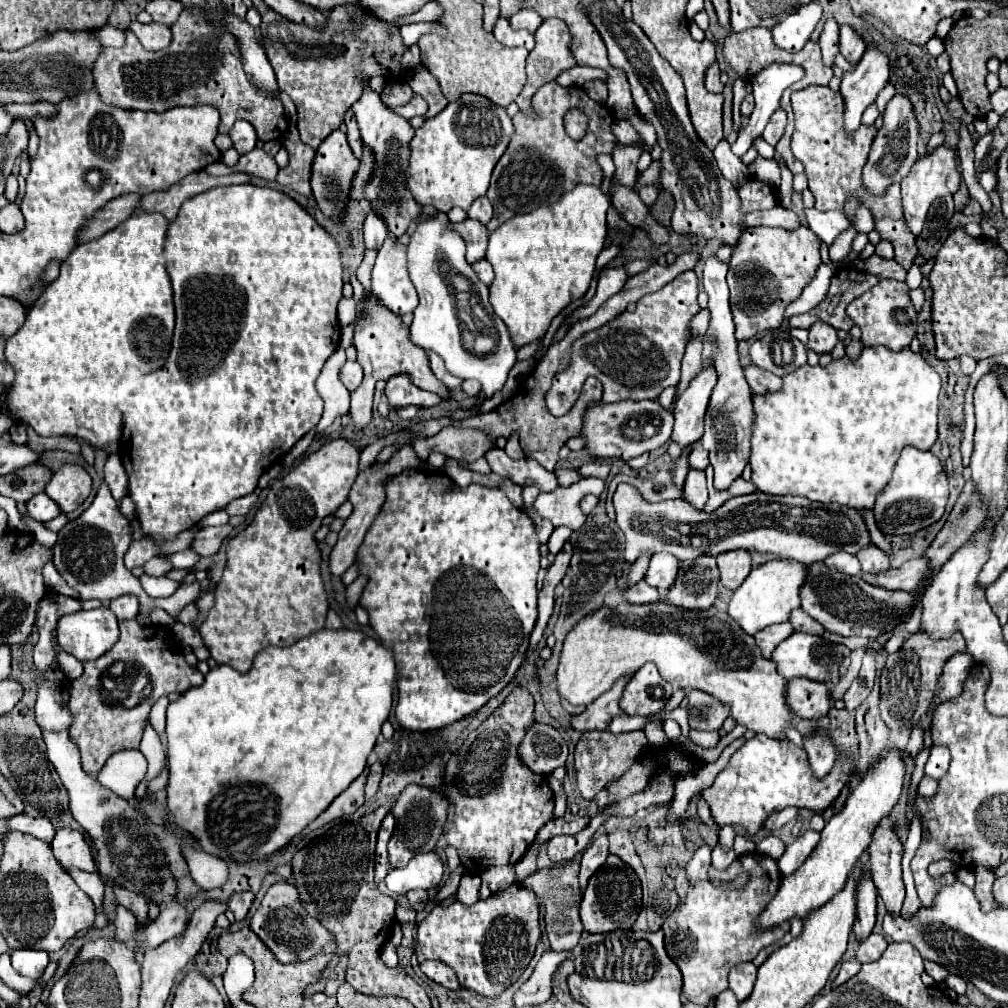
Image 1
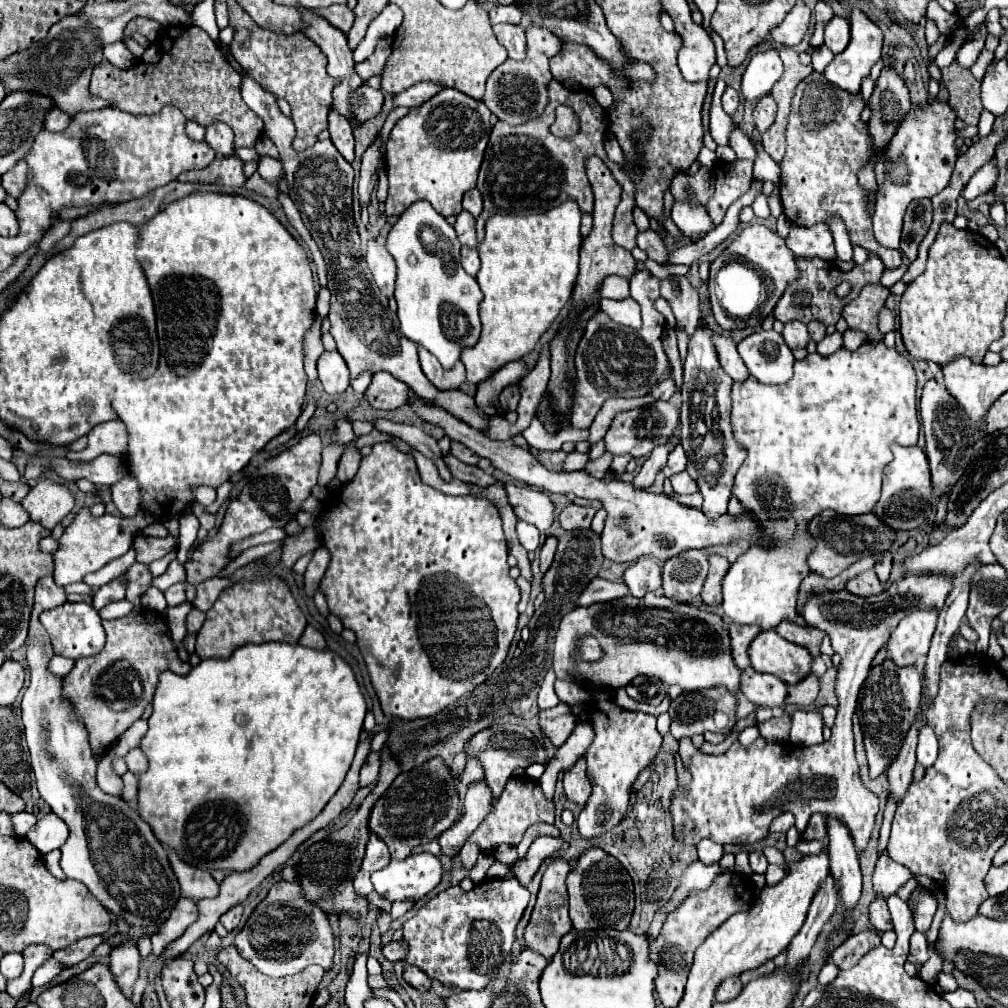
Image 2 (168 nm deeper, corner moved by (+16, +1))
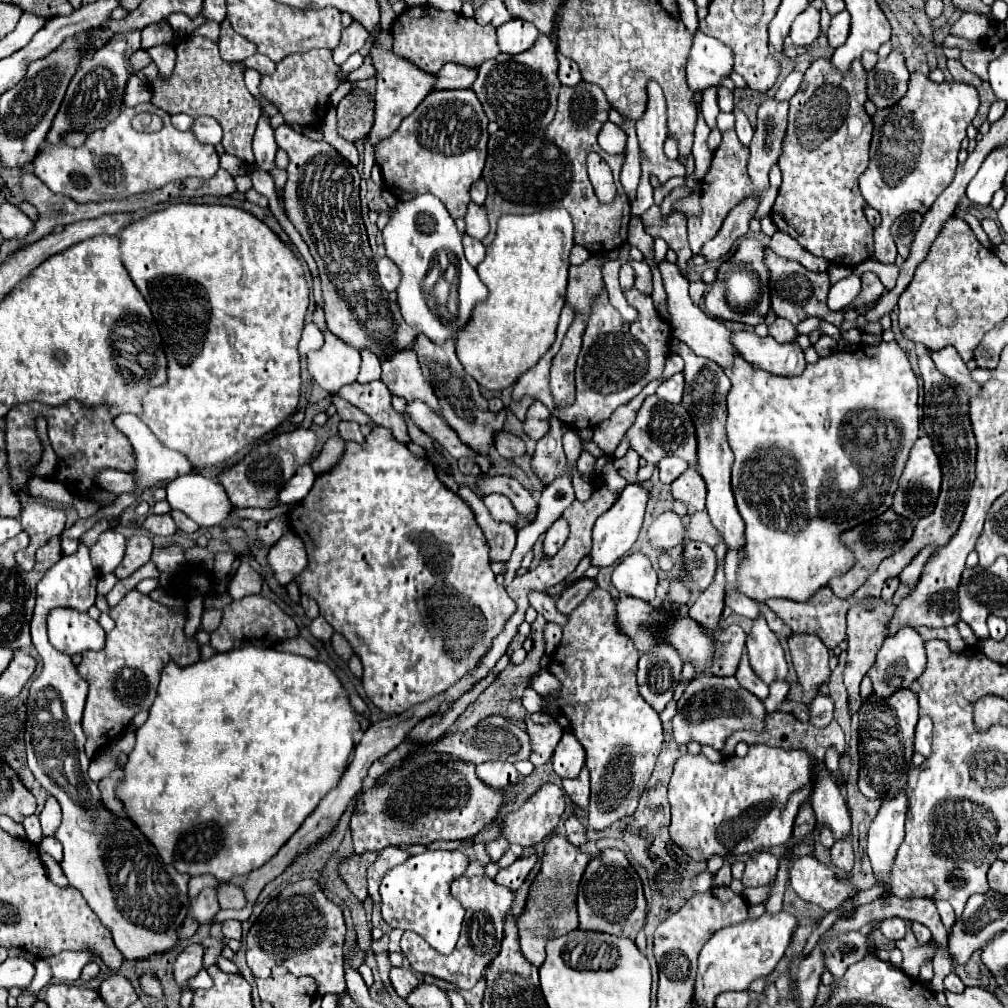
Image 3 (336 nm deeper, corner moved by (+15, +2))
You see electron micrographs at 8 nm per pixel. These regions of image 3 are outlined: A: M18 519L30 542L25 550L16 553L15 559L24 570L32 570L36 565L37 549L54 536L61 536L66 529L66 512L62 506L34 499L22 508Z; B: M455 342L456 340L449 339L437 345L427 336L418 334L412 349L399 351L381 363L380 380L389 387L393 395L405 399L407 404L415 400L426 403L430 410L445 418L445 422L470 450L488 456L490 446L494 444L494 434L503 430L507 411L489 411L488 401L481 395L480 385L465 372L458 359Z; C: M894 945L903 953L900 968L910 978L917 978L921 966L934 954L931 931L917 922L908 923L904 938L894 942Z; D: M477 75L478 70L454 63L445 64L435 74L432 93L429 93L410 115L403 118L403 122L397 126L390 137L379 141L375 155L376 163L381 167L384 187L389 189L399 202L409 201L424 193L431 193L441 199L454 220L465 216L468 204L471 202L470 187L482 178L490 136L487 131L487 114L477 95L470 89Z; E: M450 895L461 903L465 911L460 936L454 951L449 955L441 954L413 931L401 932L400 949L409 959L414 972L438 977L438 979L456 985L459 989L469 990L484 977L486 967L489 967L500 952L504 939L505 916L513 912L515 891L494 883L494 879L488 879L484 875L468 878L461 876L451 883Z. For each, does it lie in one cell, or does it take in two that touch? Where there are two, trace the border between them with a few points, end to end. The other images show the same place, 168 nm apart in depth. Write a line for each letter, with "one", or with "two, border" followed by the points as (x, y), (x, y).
A: one
B: two, border (411, 349), (416, 355), (421, 373), (432, 386), (433, 393), (440, 404), (441, 414)
C: two, border (908, 926), (919, 944), (931, 942)
D: two, border (469, 88), (437, 89), (432, 91)
E: one

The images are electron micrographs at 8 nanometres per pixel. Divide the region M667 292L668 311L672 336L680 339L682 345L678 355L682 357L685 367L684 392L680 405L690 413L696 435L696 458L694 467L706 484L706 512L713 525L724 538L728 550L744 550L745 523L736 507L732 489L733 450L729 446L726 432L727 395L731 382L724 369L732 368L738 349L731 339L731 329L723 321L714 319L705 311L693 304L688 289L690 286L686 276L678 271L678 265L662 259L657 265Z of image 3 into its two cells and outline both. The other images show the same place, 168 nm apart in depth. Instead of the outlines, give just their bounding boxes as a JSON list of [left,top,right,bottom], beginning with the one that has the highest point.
[[657,258,738,369],[678,344,745,550]]

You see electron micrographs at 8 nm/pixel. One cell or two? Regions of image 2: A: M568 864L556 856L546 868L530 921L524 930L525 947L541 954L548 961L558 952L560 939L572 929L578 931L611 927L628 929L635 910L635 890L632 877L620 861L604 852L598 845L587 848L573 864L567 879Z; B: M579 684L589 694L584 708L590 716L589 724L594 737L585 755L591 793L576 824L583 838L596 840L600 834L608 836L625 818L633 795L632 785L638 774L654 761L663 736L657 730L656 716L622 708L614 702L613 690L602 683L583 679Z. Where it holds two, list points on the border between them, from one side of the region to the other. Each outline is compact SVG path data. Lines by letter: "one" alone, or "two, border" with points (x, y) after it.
A: two, border (566, 879), (568, 916), (573, 928)
B: one

